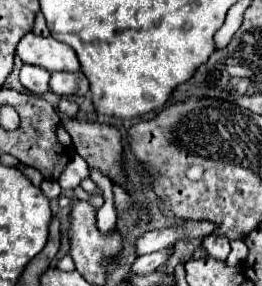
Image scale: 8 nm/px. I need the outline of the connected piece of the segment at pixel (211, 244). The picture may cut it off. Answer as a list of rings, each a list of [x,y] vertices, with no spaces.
[[[210,234],[210,236],[204,238],[202,246],[206,248],[206,254],[208,254],[210,258],[220,260],[220,262],[226,260],[226,256],[230,254],[230,242],[228,242],[224,236],[214,236],[214,234]]]

